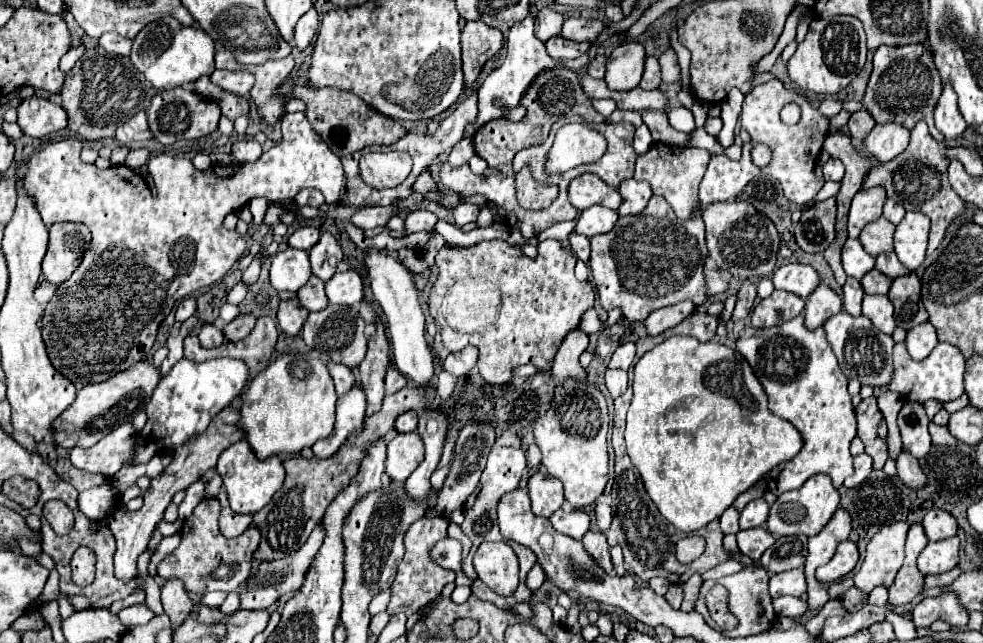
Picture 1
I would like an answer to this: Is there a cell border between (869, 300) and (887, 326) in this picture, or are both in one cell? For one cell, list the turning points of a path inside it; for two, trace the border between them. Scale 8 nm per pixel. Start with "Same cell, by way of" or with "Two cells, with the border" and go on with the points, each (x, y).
Same cell, by way of (875, 314)

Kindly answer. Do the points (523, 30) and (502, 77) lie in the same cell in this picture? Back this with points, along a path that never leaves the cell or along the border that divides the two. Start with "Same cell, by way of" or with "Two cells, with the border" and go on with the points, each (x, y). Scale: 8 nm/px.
Same cell, by way of (517, 55)

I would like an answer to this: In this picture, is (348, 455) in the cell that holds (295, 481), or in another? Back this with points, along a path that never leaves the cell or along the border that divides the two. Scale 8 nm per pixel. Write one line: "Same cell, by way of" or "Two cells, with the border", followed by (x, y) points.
Same cell, by way of (321, 469)

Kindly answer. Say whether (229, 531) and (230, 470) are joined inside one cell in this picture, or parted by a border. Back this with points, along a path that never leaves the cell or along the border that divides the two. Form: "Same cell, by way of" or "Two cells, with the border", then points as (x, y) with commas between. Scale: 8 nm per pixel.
Two cells, with the border (223, 488), (226, 490), (231, 510), (234, 511), (234, 513), (252, 516)

